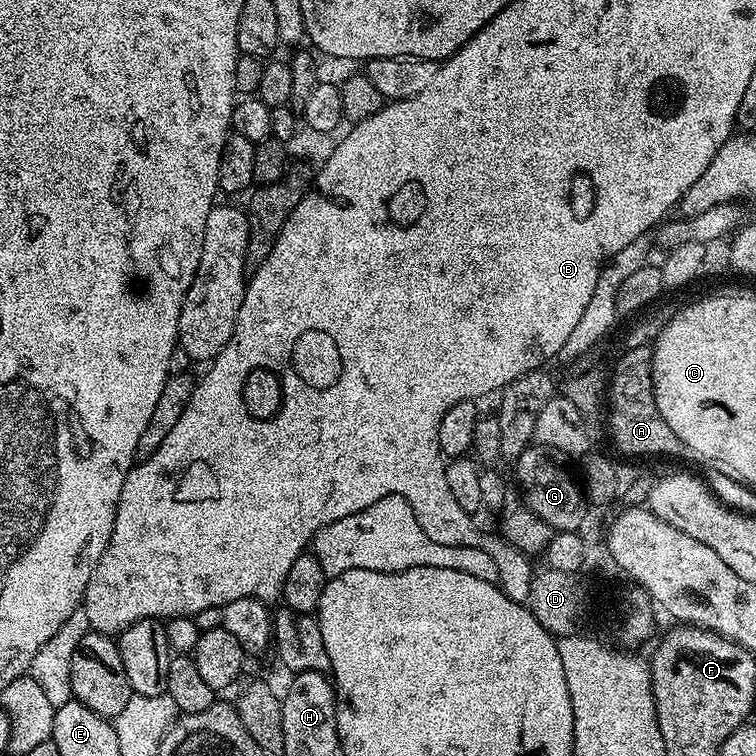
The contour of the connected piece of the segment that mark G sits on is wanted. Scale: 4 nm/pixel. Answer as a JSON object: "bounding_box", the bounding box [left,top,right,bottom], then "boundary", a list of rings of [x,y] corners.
{"bounding_box":[514,446,590,532],"boundary":[[[529,446],[522,450],[522,454],[514,461],[515,483],[524,504],[534,510],[542,522],[549,524],[556,532],[580,532],[590,511],[588,497],[584,495],[581,481],[577,477],[575,480],[571,470],[563,468],[555,459],[559,460],[551,451],[539,446]]]}

